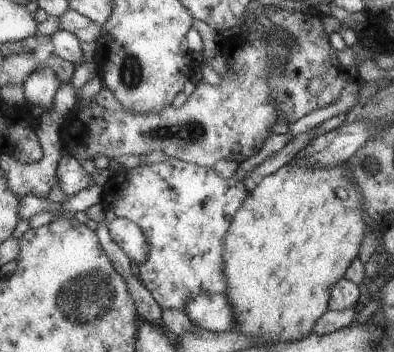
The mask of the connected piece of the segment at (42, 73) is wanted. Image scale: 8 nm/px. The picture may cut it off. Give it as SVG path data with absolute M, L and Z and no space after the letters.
M43 65L35 69L22 85L27 103L41 105L45 112L53 104L60 80L49 65Z

